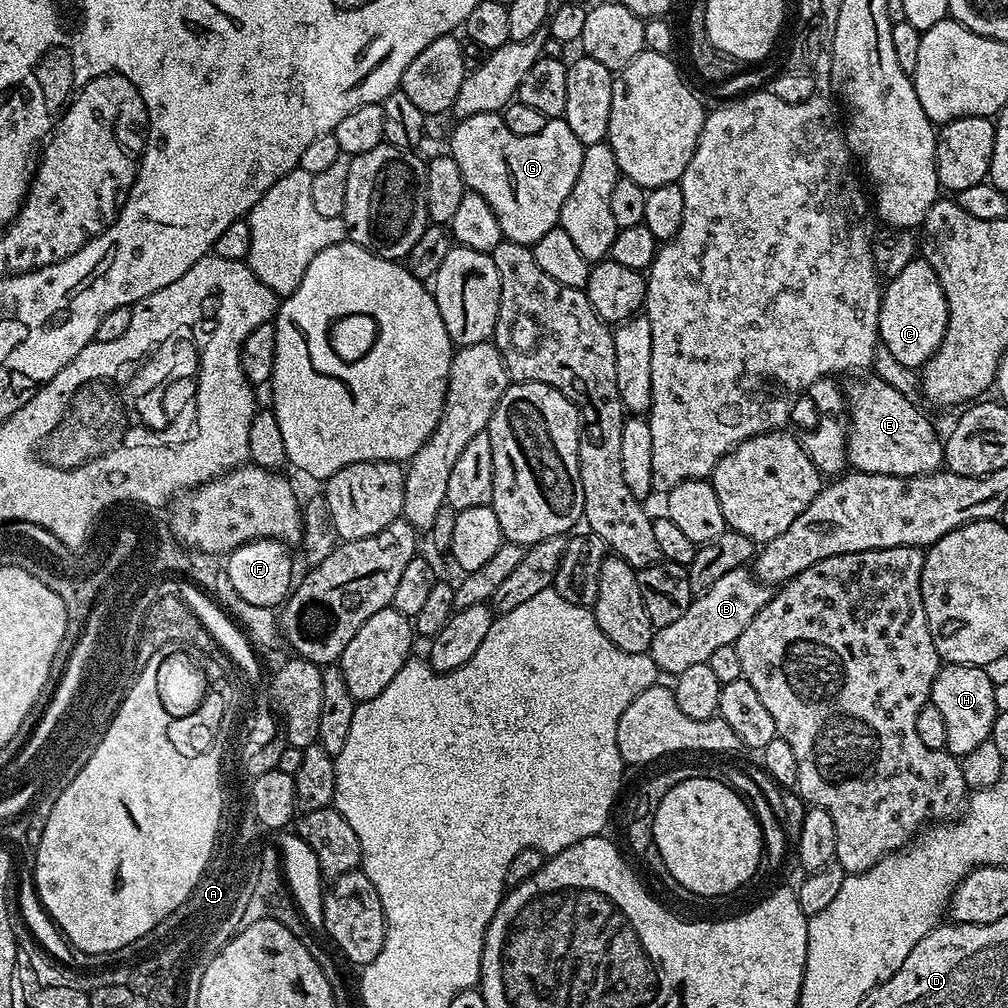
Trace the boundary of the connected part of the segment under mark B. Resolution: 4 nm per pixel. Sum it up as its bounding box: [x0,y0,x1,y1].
[650,567,769,674]

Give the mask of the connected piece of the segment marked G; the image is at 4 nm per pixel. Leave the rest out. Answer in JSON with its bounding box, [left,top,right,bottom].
[450,112,586,246]

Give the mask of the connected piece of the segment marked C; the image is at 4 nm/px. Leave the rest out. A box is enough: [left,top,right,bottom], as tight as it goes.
[878,258,948,370]

